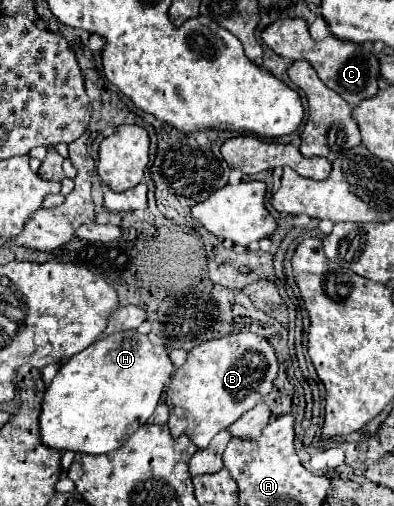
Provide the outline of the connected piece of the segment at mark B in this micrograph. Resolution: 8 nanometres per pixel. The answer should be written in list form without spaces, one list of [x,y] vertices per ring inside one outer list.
[[[239,332],[199,344],[189,352],[187,362],[175,370],[167,388],[171,436],[187,434],[197,448],[207,448],[215,434],[229,428],[273,390],[277,370],[275,348],[259,334]]]

